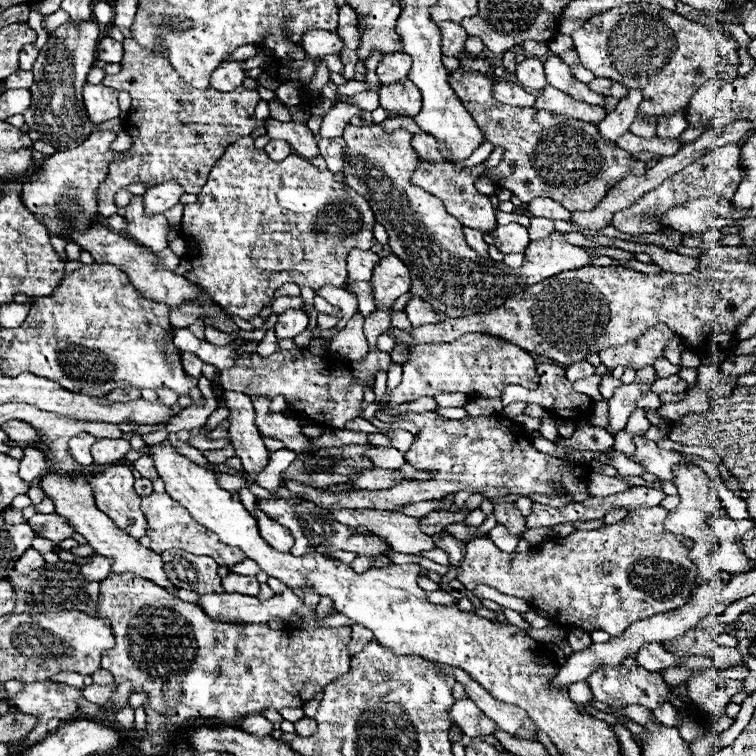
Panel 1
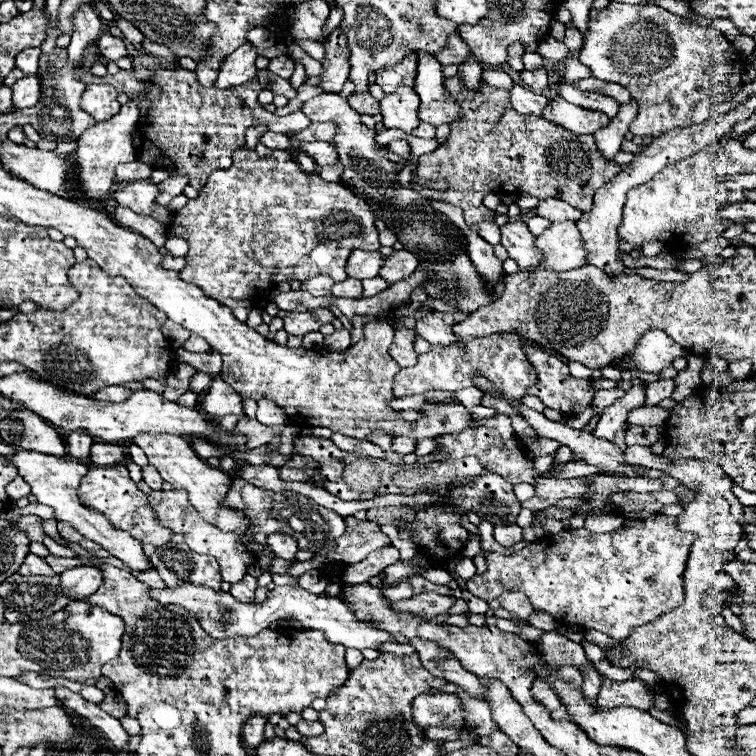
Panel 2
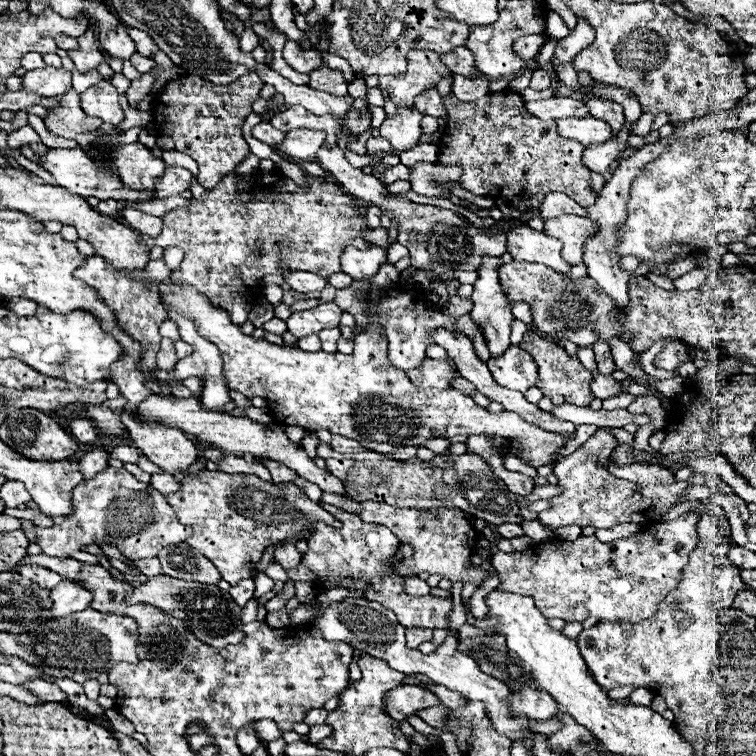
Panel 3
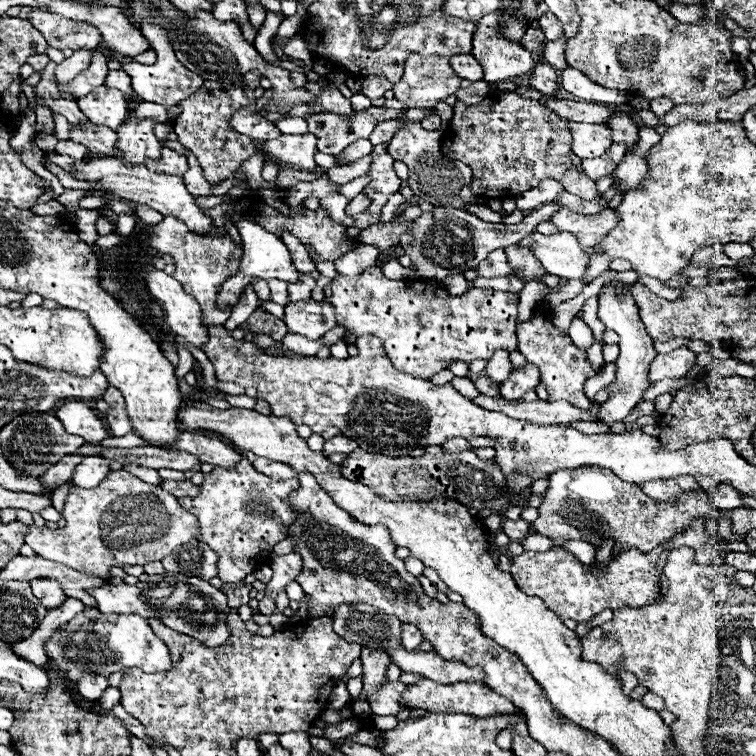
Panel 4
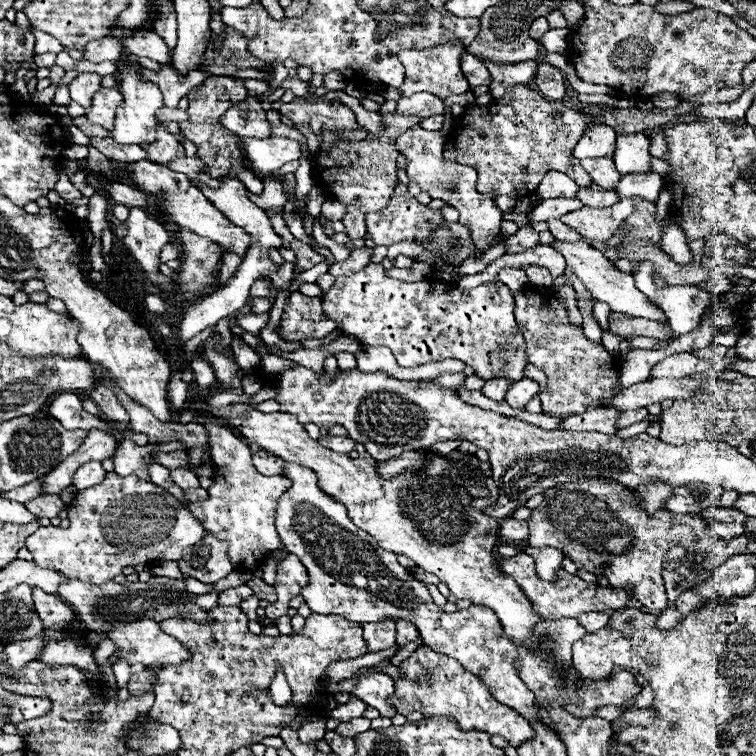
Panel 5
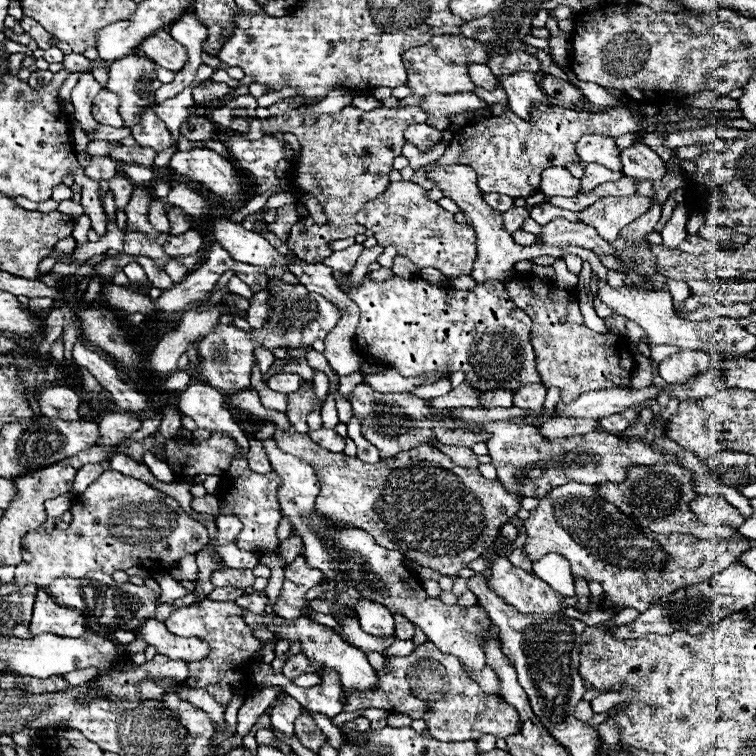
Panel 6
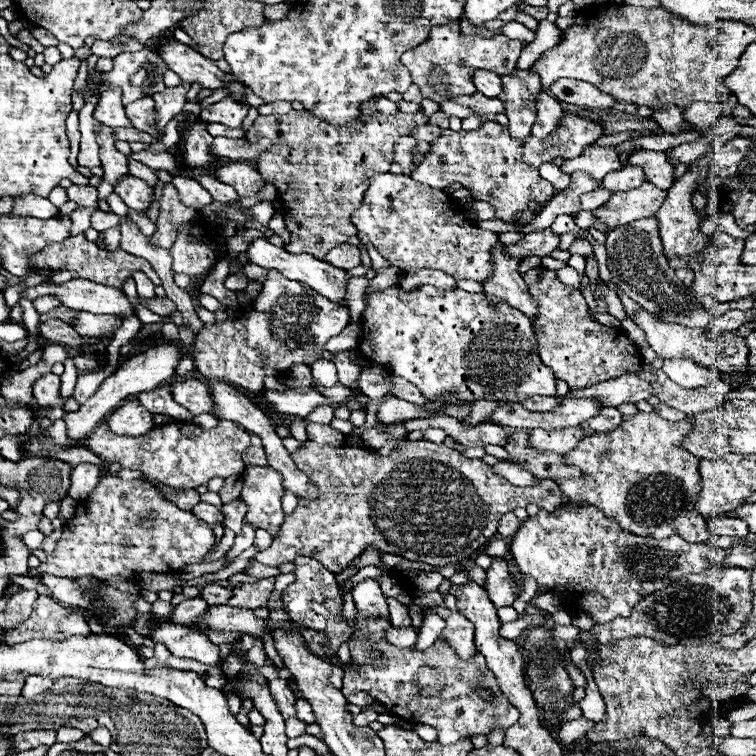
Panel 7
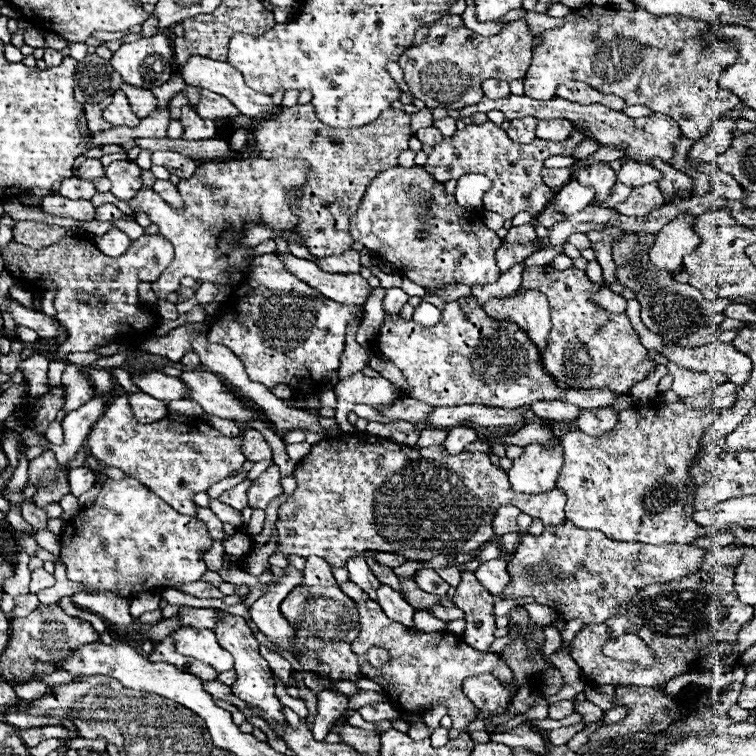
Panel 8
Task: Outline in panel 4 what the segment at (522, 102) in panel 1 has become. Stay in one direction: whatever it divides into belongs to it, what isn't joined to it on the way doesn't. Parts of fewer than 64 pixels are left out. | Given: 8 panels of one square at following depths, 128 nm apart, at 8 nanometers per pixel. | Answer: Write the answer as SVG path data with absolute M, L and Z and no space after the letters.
M550 98L544 104L556 116L568 122L588 122L588 124L606 124L610 108L596 102L576 102L576 100L556 100Z

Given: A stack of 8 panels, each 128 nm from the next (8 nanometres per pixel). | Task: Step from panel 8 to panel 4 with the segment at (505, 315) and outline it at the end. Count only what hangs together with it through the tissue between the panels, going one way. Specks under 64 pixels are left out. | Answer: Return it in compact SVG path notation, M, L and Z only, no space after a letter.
M406 122L402 124L388 144L388 154L394 160L400 160L408 166L408 184L412 192L434 206L456 206L462 208L466 202L480 204L480 200L468 188L472 180L472 170L458 162L458 164L444 164L444 154L440 150L440 134L424 130L420 122Z

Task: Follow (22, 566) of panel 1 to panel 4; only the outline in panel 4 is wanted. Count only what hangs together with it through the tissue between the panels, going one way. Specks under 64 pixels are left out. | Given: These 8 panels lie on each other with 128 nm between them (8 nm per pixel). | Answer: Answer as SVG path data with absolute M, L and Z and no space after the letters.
M34 578L30 584L32 584L32 590L34 590L36 598L46 608L56 608L66 598L60 584L56 580L52 580L52 578Z

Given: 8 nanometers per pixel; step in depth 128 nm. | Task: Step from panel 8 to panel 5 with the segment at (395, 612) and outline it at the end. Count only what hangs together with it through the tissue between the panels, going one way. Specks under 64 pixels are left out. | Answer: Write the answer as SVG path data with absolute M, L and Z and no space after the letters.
M396 620L396 642L400 646L404 644L410 644L418 638L418 630L416 626L412 626L412 622L406 622L406 620Z

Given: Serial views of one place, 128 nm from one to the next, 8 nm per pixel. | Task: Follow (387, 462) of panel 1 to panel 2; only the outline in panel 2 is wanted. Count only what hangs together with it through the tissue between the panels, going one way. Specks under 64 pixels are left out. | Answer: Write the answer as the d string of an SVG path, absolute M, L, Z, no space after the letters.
M332 434L330 438L340 450L346 450L346 452L352 452L352 454L360 454L360 456L372 456L372 458L386 458L386 452L372 444L372 442L364 442L364 440L354 440L354 438L346 438L342 434Z

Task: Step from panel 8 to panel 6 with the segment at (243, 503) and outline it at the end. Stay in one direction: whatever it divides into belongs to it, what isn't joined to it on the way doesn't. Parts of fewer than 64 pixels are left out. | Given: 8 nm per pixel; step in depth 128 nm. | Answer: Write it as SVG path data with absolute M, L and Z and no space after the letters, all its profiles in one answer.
M220 516L216 518L216 526L218 526L216 534L218 544L230 544L240 532L240 520L236 516Z

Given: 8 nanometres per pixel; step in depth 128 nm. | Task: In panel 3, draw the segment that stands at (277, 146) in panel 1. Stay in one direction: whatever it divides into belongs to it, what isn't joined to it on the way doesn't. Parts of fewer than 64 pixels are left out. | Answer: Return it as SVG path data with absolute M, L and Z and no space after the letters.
M256 124L254 128L252 128L252 136L256 138L256 140L260 140L260 142L266 142L266 144L270 144L270 146L278 146L280 142L284 142L284 132L280 132L280 130L276 130L274 126L270 126L270 124Z

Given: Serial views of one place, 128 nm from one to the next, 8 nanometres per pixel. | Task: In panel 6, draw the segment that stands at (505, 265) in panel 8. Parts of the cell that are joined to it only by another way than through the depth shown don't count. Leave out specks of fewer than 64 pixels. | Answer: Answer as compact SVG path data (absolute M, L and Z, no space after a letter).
M554 218L548 224L542 226L540 238L544 244L550 246L580 246L586 250L592 250L594 254L606 254L614 256L614 244L604 242L596 230L580 224L580 222L570 222L566 218Z

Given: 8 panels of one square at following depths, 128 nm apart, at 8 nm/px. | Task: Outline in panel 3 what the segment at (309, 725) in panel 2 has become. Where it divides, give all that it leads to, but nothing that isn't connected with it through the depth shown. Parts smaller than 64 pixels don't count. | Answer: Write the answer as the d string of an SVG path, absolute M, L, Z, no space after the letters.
M312 724L310 726L310 732L308 732L308 742L316 744L316 742L322 742L324 738L332 736L332 728L326 726L326 724Z

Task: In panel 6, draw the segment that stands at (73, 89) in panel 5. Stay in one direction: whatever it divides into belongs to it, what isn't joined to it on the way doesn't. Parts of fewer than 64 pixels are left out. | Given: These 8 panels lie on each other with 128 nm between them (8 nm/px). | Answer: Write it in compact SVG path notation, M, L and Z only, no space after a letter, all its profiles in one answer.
M84 72L80 76L80 80L76 82L74 90L72 90L72 104L76 108L76 118L80 120L84 130L94 130L98 126L98 122L92 118L90 108L92 108L92 100L94 96L100 92L100 84L92 78L90 72Z

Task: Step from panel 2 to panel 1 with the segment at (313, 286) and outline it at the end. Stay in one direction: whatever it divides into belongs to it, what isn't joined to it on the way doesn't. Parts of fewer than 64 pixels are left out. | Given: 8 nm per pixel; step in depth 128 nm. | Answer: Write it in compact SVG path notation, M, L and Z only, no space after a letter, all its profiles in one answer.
M324 286L318 290L318 294L322 298L326 298L332 306L336 306L342 312L342 320L350 320L352 314L358 310L358 300L354 294L342 290L342 288L334 288L334 286Z

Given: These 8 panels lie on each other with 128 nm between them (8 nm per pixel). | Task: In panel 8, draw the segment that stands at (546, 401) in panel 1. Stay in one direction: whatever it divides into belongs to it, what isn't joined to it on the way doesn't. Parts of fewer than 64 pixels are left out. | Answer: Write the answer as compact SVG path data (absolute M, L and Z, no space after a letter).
M528 266L524 270L522 290L538 290L548 296L552 304L552 329L548 338L548 346L542 353L544 367L556 380L568 384L570 388L594 388L594 386L608 386L612 392L626 394L630 388L646 378L646 374L656 366L648 360L648 350L640 344L638 334L632 330L630 320L626 314L612 314L600 308L594 300L590 300L598 290L586 276L586 272L578 268L568 270L554 270L552 266Z

